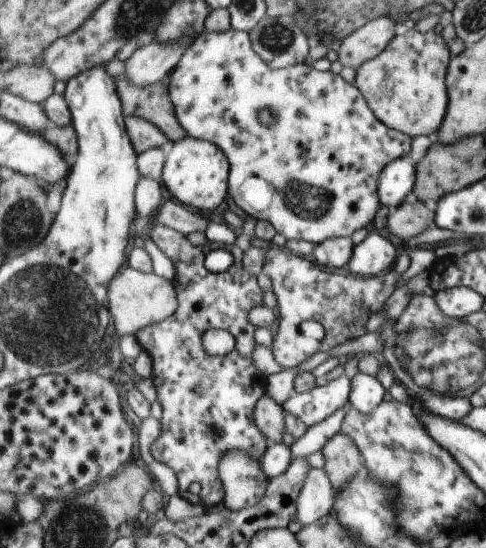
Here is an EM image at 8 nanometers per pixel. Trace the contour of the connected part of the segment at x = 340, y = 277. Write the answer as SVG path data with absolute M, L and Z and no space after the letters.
M275 246L267 251L263 272L272 279L279 299L280 327L272 349L285 369L295 368L309 360L309 354L297 348L304 322L315 319L326 326L329 337L323 342L323 351L333 350L349 340L361 339L369 333L368 324L373 316L386 310L401 278L394 268L383 276L363 279L353 276L348 270L327 272L313 257L295 254L286 246Z

